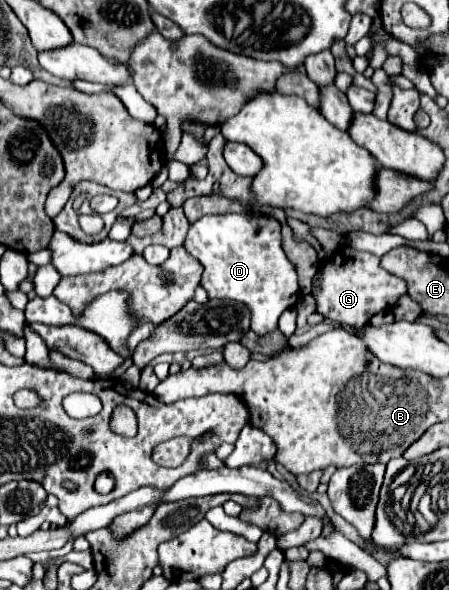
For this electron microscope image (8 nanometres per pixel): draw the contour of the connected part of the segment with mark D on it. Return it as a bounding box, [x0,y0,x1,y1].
[184,214,298,334]

